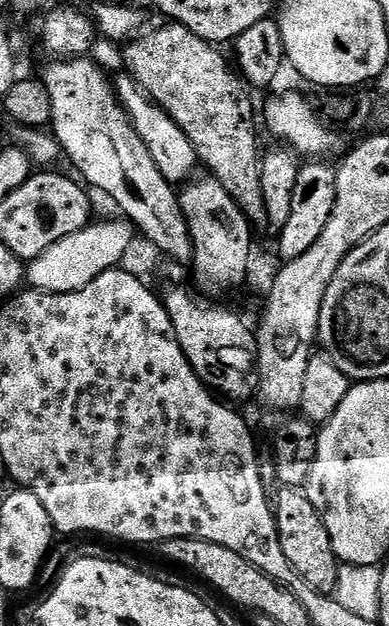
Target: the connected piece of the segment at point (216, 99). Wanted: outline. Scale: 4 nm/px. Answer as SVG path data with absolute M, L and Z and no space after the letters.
M165 25L169 26L161 26L150 34L142 33L124 47L128 77L187 132L187 140L191 140L200 165L204 169L206 166L209 169L206 171L227 188L250 223L268 223L261 187L262 155L259 150L257 154L257 126L253 123L250 91L231 66L229 71L214 43L195 36L185 26Z

